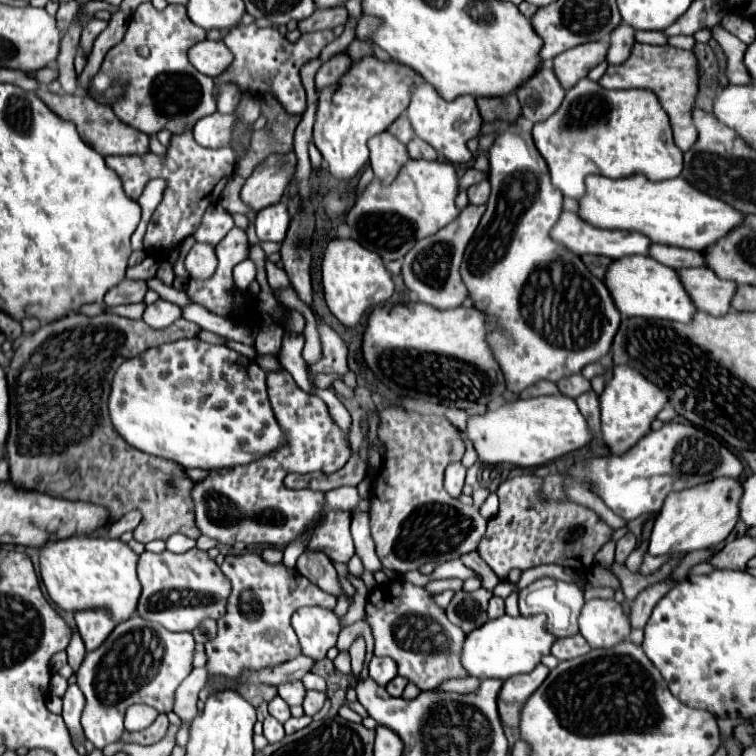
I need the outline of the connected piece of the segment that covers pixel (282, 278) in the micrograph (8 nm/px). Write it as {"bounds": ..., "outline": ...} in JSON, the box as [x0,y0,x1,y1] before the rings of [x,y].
{"bounds":[266,262,290,290],"outline":[[[266,262],[266,274],[268,274],[268,284],[274,290],[280,290],[280,288],[288,288],[290,286],[290,280],[288,280],[286,272],[282,268],[278,268],[276,264]]]}

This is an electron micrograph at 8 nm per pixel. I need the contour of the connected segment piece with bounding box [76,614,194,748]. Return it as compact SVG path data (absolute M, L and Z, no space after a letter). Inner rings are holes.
M138 614L118 624L100 648L84 656L84 662L76 672L76 682L86 696L86 706L82 712L84 736L96 748L104 748L112 742L118 742L124 732L124 712L128 706L136 702L152 702L152 706L160 706L162 712L170 712L176 688L192 670L192 656L194 656L194 638L190 632L170 632L164 626L158 626L158 622L144 620Z

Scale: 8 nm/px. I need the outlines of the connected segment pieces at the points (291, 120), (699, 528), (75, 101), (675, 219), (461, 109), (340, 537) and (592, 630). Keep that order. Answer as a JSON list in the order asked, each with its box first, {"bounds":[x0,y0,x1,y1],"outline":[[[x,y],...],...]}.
[{"bounds":[236,96,302,178],"outline":[[[272,96],[262,98],[262,114],[266,116],[266,126],[252,134],[252,144],[248,154],[236,162],[236,174],[248,178],[252,170],[270,154],[288,154],[292,150],[294,130],[302,116],[288,114]]]},{"bounds":[648,478,742,556],"outline":[[[714,478],[706,484],[692,486],[666,496],[666,502],[654,522],[648,552],[652,556],[674,554],[674,552],[694,552],[702,548],[716,548],[738,522],[738,502],[742,496],[742,484],[736,478]]]},{"bounds":[36,88,148,156],"outline":[[[46,88],[36,90],[36,94],[42,98],[42,102],[56,112],[62,120],[72,120],[78,128],[78,134],[88,146],[92,146],[100,156],[112,156],[112,154],[146,154],[148,152],[148,136],[136,128],[130,128],[128,124],[120,122],[118,116],[112,112],[110,106],[102,106],[96,100],[92,100],[88,94],[52,94]]]},{"bounds":[576,174,744,250],"outline":[[[590,174],[586,178],[586,194],[578,198],[576,214],[596,228],[634,230],[646,234],[652,242],[690,250],[704,250],[714,244],[714,240],[728,234],[734,226],[740,226],[744,218],[744,214],[726,206],[726,202],[718,202],[718,198],[710,198],[700,190],[694,190],[694,186],[690,186],[682,176],[650,182],[644,176],[612,180]]]},{"bounds":[406,82,482,162],"outline":[[[422,82],[412,92],[412,100],[410,100],[406,114],[412,122],[416,136],[422,138],[424,142],[428,142],[430,146],[434,146],[436,152],[444,154],[450,162],[472,160],[472,152],[468,150],[468,140],[478,138],[480,128],[482,128],[482,118],[480,118],[474,96],[460,96],[454,102],[446,102],[444,98],[440,98],[440,94],[434,90],[434,86],[430,86],[428,82]]]},{"bounds":[308,512,354,564],"outline":[[[328,512],[322,522],[318,522],[308,550],[324,550],[332,562],[348,564],[354,556],[354,542],[350,536],[348,512]]]},{"bounds":[578,600,632,648],"outline":[[[590,600],[584,604],[578,618],[580,634],[592,648],[610,648],[626,640],[632,626],[630,620],[616,600]]]}]

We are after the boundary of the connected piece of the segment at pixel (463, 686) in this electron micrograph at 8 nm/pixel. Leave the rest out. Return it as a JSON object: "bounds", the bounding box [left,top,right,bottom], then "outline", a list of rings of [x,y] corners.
{"bounds":[442,678,480,694],"outline":[[[460,678],[460,680],[446,680],[442,684],[442,690],[450,690],[450,692],[460,692],[460,694],[472,694],[478,692],[480,688],[480,680],[478,678]]]}

